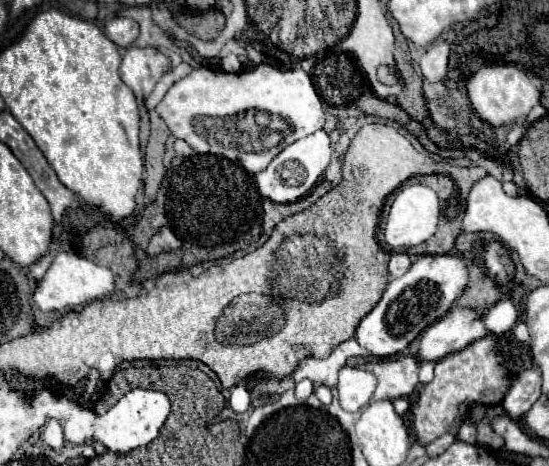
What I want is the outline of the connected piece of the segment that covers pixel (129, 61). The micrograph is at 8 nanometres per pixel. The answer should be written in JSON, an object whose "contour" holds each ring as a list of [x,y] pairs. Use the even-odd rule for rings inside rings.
{"contour":[[[156,46],[146,48],[126,48],[122,54],[120,78],[128,88],[132,88],[138,102],[142,102],[158,80],[172,70],[172,60],[162,54]]]}

